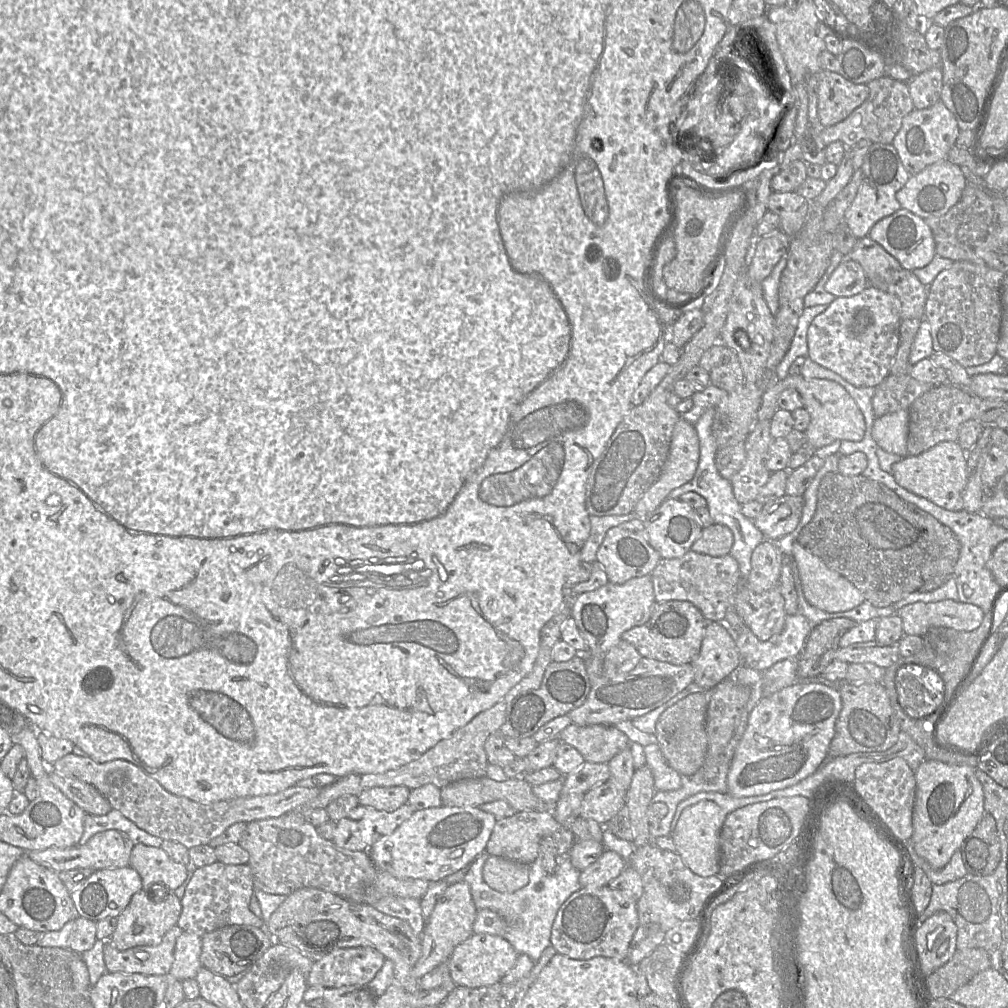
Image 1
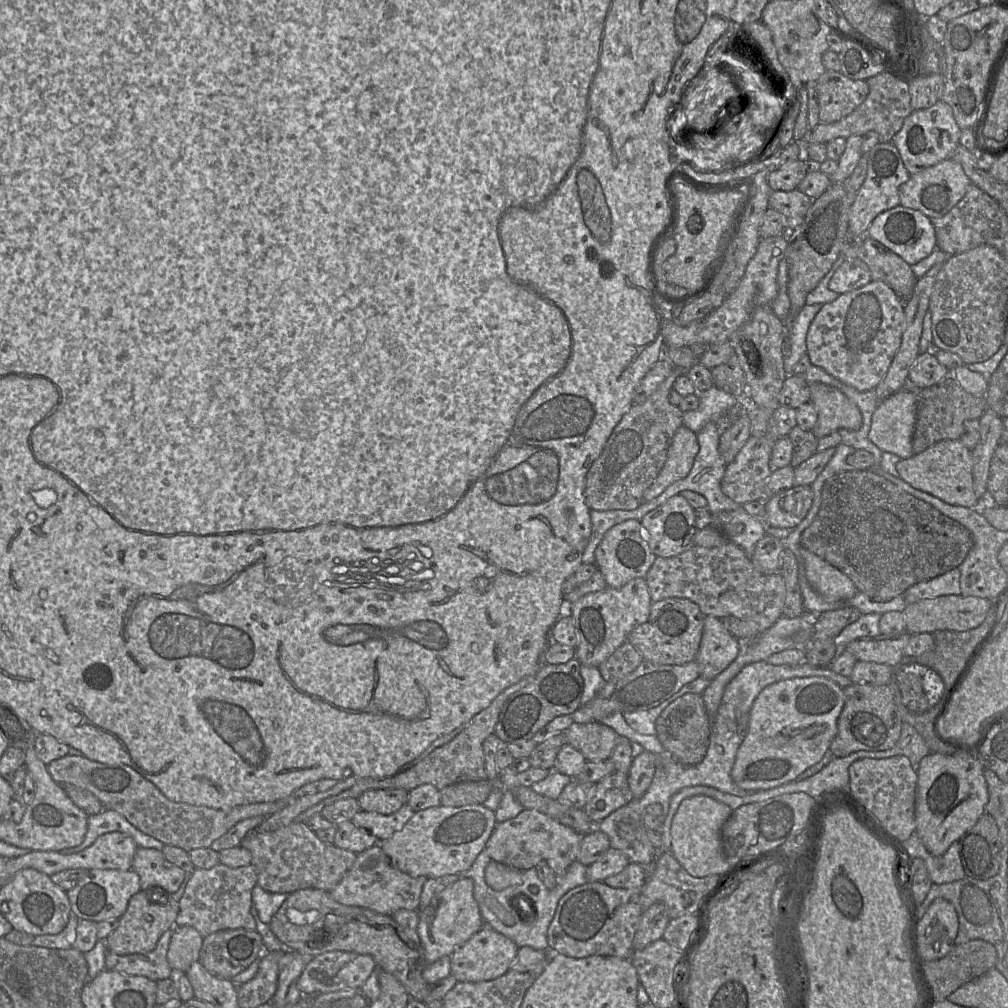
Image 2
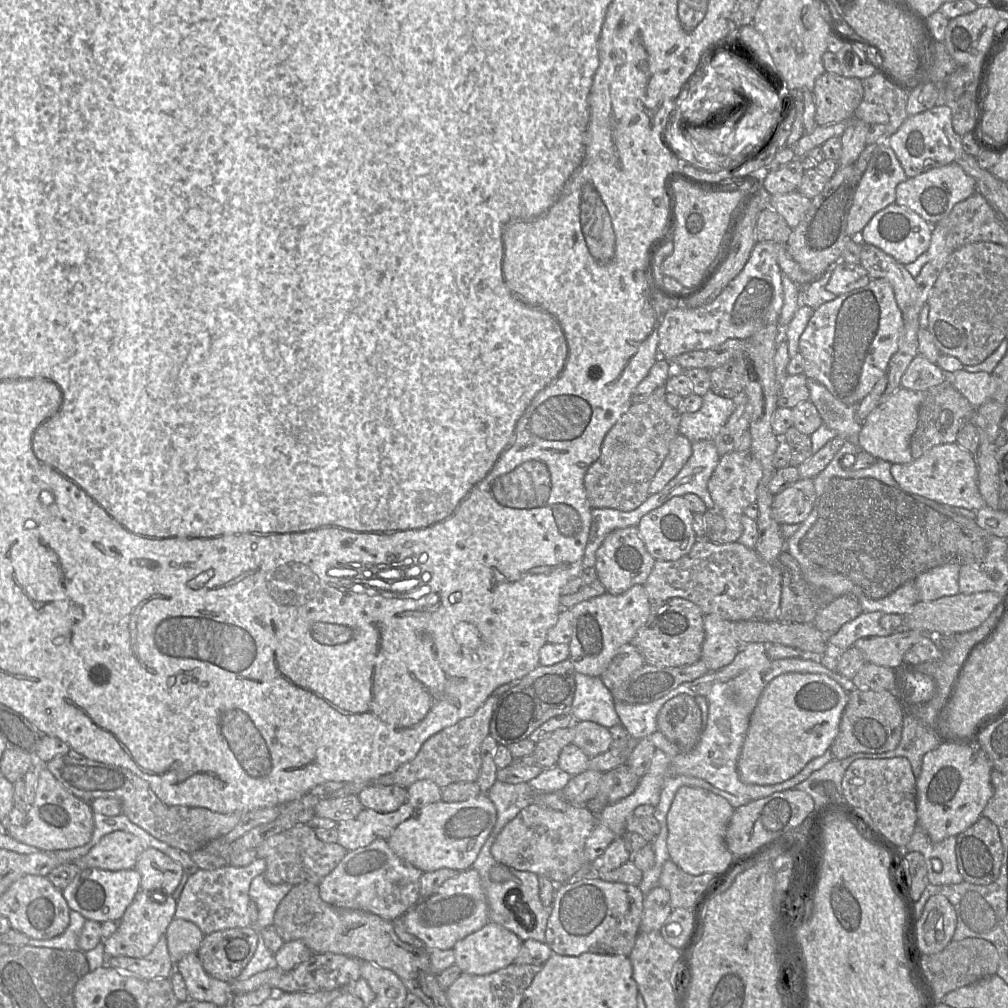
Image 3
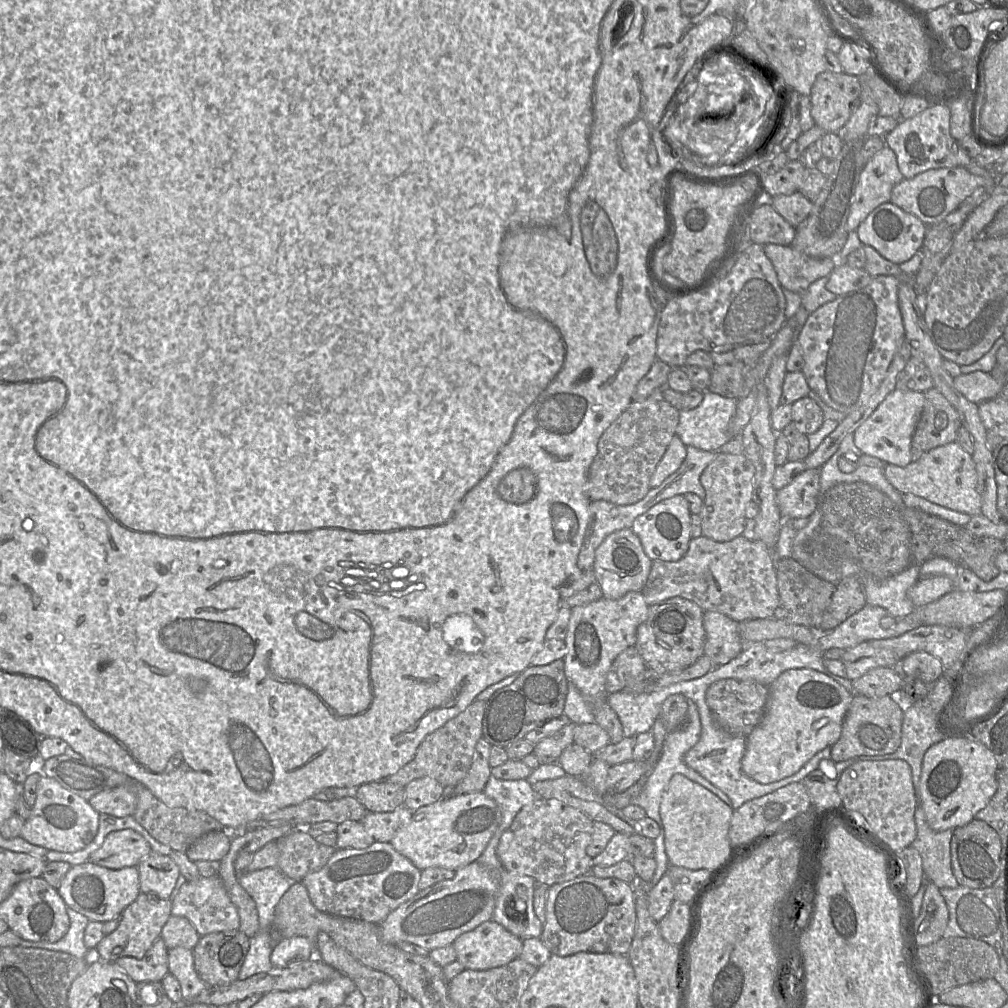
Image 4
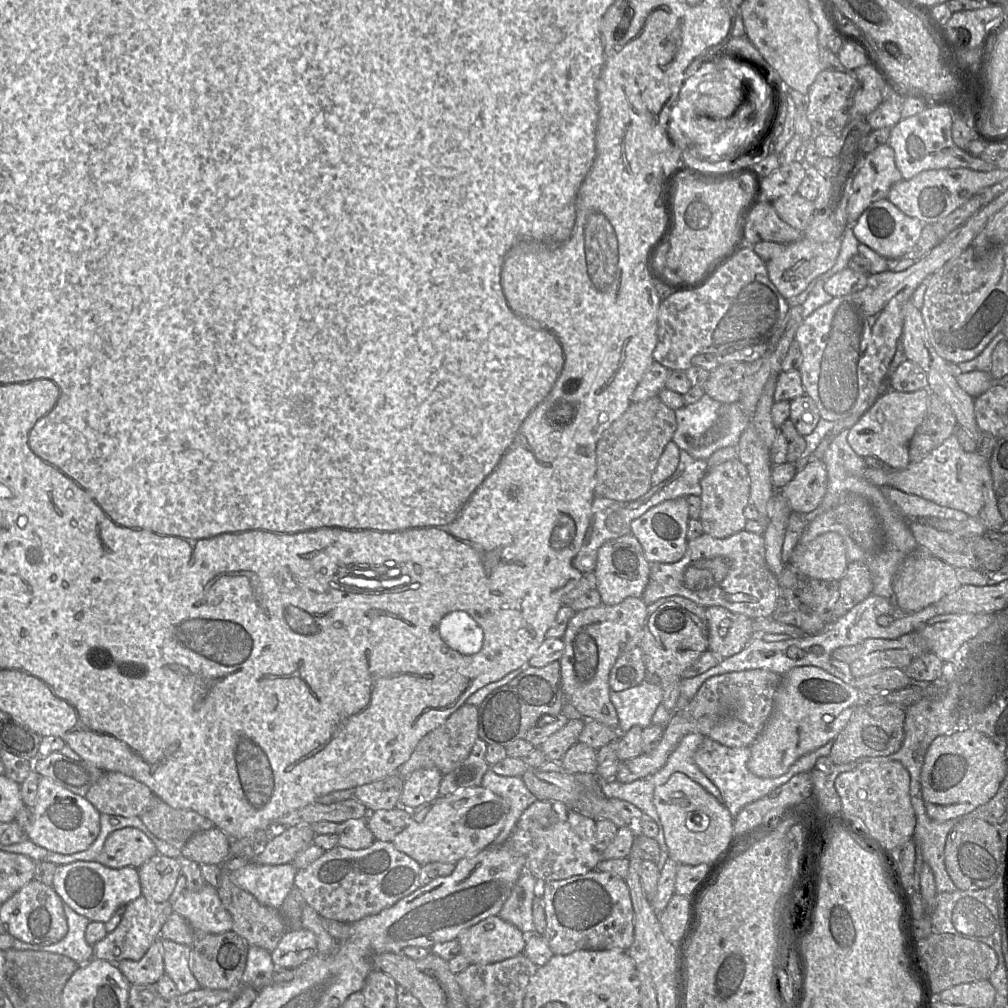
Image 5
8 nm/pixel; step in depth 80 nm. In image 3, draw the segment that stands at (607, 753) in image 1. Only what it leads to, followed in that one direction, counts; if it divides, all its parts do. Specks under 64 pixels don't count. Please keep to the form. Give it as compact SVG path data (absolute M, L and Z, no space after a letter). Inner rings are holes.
M575 721L573 744L590 758L605 753L611 748L612 737L609 728L592 721Z

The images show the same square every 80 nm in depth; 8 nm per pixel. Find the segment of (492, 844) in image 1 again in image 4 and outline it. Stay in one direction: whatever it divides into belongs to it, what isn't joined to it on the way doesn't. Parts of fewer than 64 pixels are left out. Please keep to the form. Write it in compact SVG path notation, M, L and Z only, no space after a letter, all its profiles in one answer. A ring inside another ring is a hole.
M537 798L524 806L502 834L497 857L512 872L533 877L538 884L552 886L588 874L594 860L586 853L592 840L594 821L582 811L558 799Z

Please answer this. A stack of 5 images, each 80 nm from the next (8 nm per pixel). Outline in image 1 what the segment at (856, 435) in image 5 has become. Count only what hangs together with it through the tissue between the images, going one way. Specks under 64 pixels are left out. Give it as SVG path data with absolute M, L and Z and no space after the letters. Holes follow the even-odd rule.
M899 410L877 417L872 427L872 437L878 447L902 457L907 454L909 411Z

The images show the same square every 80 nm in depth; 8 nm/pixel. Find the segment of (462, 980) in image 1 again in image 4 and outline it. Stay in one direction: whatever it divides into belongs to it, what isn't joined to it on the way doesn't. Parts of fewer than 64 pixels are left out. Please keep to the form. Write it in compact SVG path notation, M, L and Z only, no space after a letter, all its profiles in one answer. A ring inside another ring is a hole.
M490 919L455 939L456 960L465 969L488 970L504 966L518 958L523 939Z

